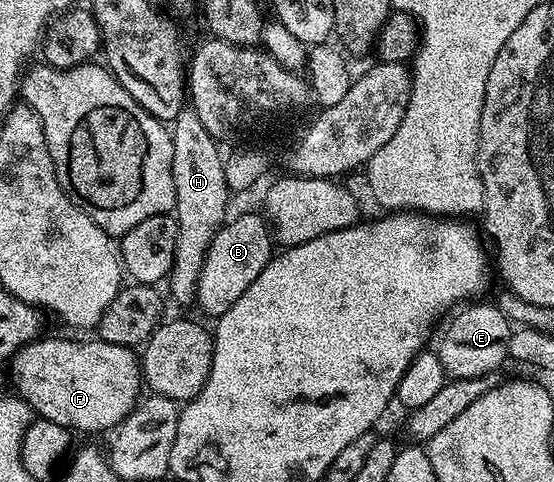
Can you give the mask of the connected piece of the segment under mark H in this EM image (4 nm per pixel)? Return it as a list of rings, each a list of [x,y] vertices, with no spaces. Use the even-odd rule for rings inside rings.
[[[191,108],[181,111],[173,120],[170,131],[174,150],[171,159],[176,202],[174,222],[178,226],[178,238],[175,239],[175,261],[166,277],[166,285],[168,284],[171,296],[178,303],[191,305],[195,301],[197,280],[209,244],[227,217],[226,204],[230,189],[224,156],[217,146],[219,143],[206,130],[206,126],[202,125],[202,120],[195,111]]]

